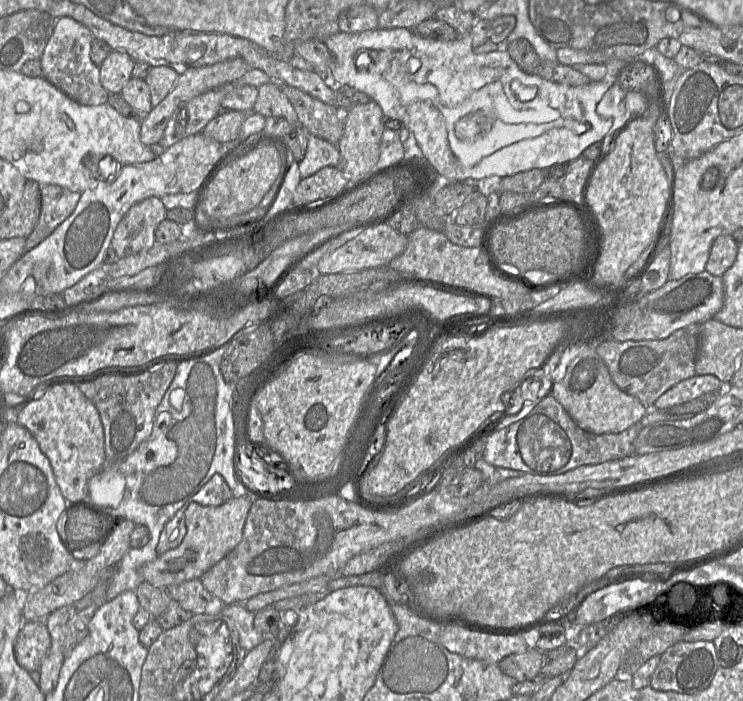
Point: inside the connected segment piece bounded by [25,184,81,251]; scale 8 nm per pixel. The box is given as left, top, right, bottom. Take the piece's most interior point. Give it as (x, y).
(57, 203)

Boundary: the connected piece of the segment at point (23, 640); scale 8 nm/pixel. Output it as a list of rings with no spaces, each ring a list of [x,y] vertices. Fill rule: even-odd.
[[[24,621],[14,645],[18,664],[26,671],[39,671],[51,647],[44,621]]]

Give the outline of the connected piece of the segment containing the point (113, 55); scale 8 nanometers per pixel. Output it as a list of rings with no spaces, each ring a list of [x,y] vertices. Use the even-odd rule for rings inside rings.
[[[112,50],[99,67],[100,82],[109,94],[119,94],[132,78],[135,61],[126,53]]]

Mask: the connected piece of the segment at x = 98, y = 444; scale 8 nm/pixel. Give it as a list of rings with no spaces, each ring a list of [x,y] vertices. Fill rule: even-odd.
[[[59,381],[44,391],[35,391],[34,400],[19,412],[16,423],[28,430],[37,441],[42,453],[48,458],[57,485],[68,504],[87,504],[88,481],[106,465],[104,433],[99,414],[92,401],[80,391],[75,381]]]

